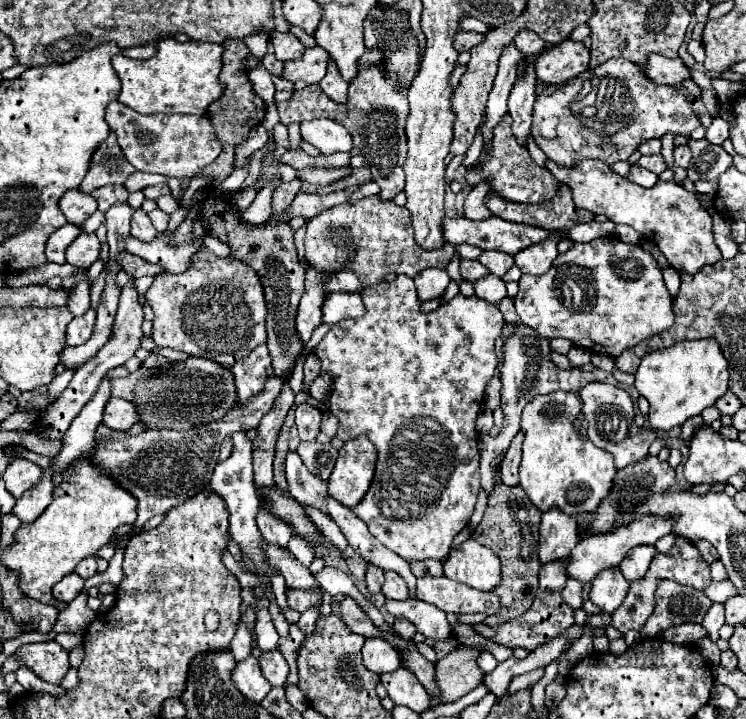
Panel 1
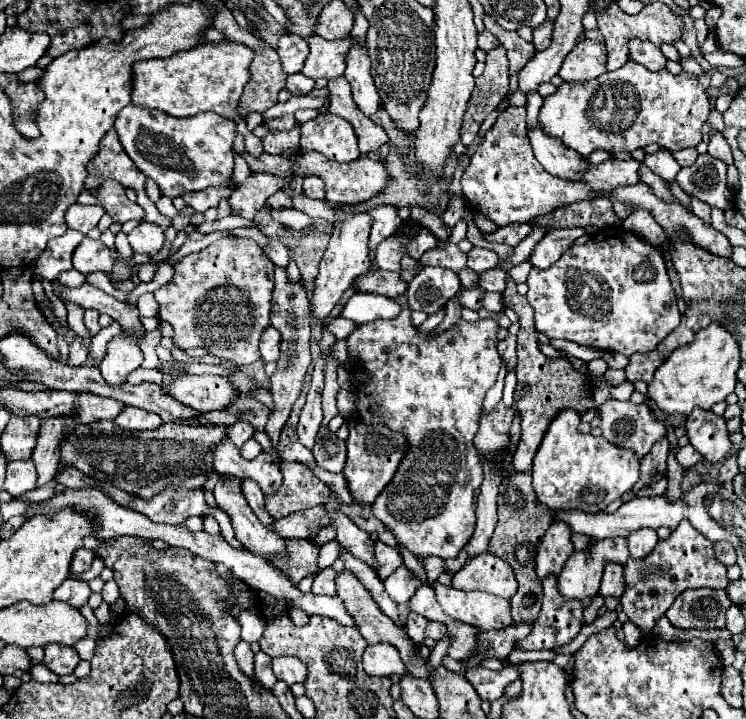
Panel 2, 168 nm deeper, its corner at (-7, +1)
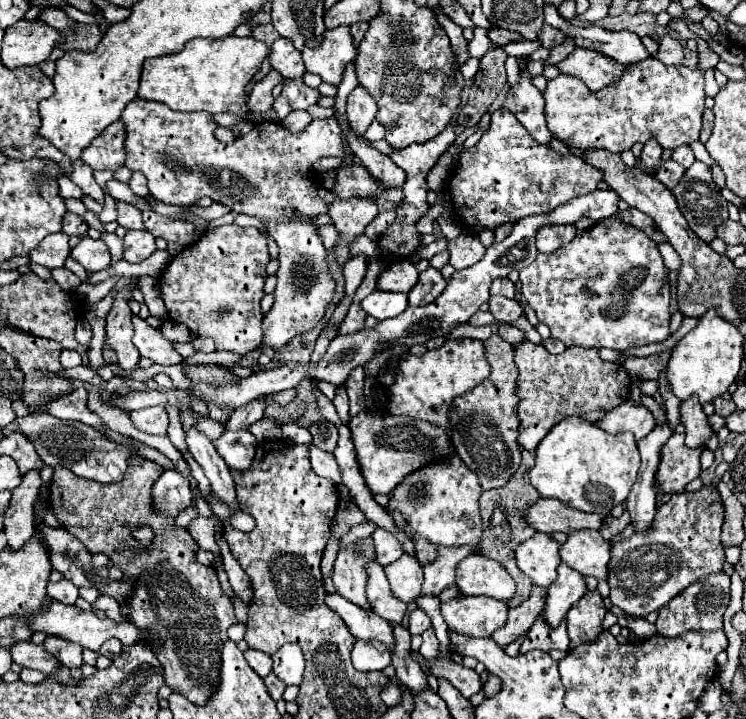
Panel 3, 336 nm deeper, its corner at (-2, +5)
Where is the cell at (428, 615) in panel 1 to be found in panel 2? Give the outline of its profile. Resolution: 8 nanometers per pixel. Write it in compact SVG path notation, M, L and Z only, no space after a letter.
M427 621L427 629L425 629L425 635L439 641L443 635L447 633L447 625L445 623L439 623L439 621Z

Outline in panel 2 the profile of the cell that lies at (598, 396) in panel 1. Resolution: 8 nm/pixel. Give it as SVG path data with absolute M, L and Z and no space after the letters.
M609 397L599 405L603 437L623 449L631 449L639 459L651 451L651 447L665 437L665 425L657 425L651 419L647 405L635 405L631 401L617 401Z

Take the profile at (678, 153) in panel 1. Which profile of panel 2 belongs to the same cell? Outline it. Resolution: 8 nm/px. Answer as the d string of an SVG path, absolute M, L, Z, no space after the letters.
M679 149L679 151L675 151L673 153L673 157L677 159L677 163L681 165L681 167L687 167L687 165L691 165L691 163L695 163L695 159L697 159L697 149Z

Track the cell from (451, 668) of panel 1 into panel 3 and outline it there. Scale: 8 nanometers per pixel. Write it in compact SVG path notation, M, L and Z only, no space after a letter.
M534 585L530 591L530 597L522 605L508 609L508 623L502 629L498 629L492 635L492 639L500 647L506 647L508 643L516 641L520 635L524 635L532 627L536 617L542 613L544 603L546 603L546 589Z

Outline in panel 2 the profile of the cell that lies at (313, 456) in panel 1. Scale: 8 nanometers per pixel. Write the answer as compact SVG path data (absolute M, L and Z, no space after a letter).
M319 427L315 445L313 445L313 455L319 467L323 467L329 473L341 473L345 465L345 441L337 439L335 433L329 431L329 427Z

